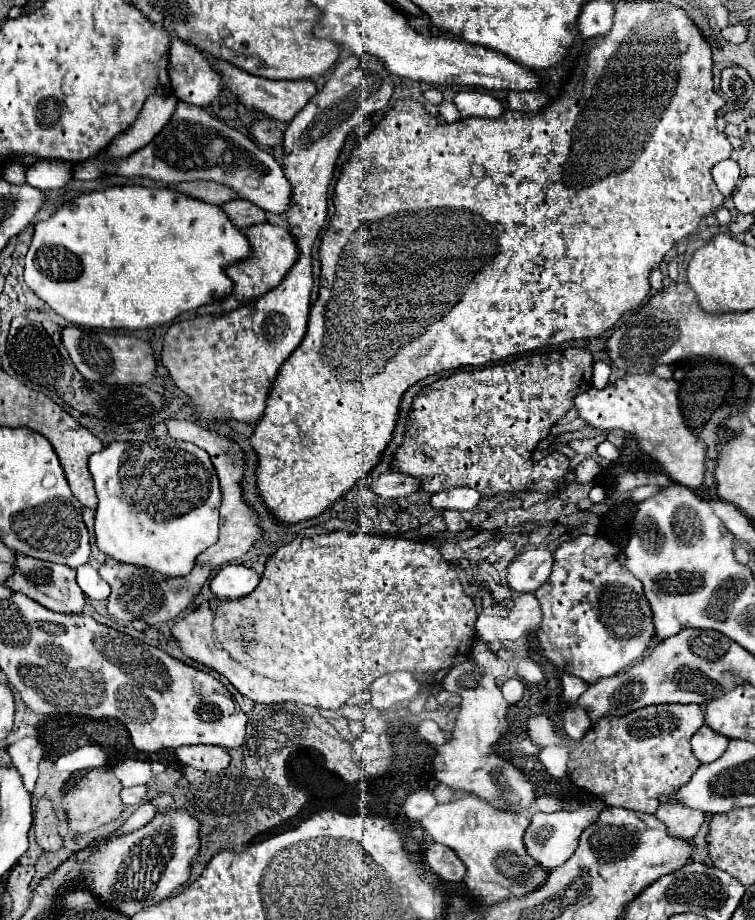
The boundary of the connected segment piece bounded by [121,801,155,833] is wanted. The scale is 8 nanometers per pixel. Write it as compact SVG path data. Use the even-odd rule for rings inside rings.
M147 801L147 803L141 803L137 809L135 809L135 813L125 821L125 825L123 825L123 833L129 833L129 831L135 831L135 829L139 829L139 827L143 827L143 825L147 825L151 819L153 819L153 815L155 815L155 807L151 805L151 801Z

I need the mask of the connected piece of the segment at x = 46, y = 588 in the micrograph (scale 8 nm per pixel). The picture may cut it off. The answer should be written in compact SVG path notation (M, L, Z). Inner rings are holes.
M17 553L15 571L5 581L5 585L13 591L19 591L19 593L31 597L33 601L37 601L39 605L43 605L55 613L83 613L83 607L85 607L85 593L79 589L79 585L75 581L75 569L71 569L67 565L57 565L57 563L49 563L49 561L41 561L41 559Z

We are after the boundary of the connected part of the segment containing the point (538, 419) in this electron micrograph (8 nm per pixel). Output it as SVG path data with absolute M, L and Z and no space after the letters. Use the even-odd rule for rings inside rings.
M567 347L543 355L519 357L517 361L499 363L487 369L459 371L431 383L413 399L405 439L393 459L393 471L419 477L423 489L429 493L451 487L471 487L483 497L493 497L497 493L511 495L527 489L559 489L567 475L569 459L560 452L553 452L539 463L533 463L531 453L537 443L549 435L551 427L573 407L573 399L591 387L591 371L591 353L579 347Z

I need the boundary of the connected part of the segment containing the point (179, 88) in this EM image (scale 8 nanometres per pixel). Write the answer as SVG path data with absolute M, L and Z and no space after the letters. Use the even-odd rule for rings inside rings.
M179 37L169 45L169 79L179 101L207 107L221 91L221 79L199 49Z

